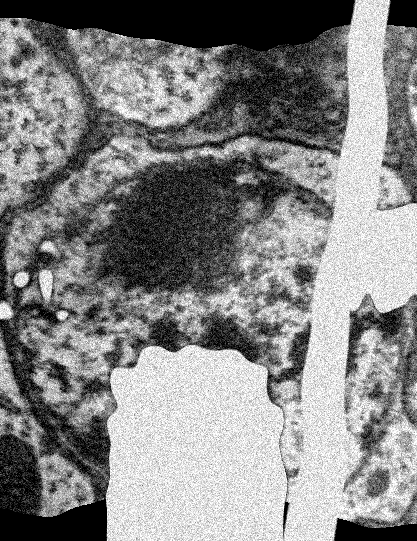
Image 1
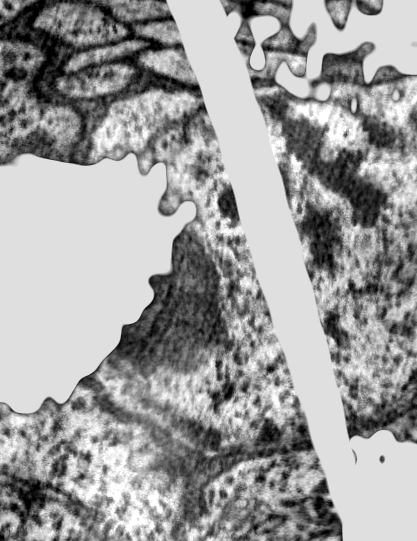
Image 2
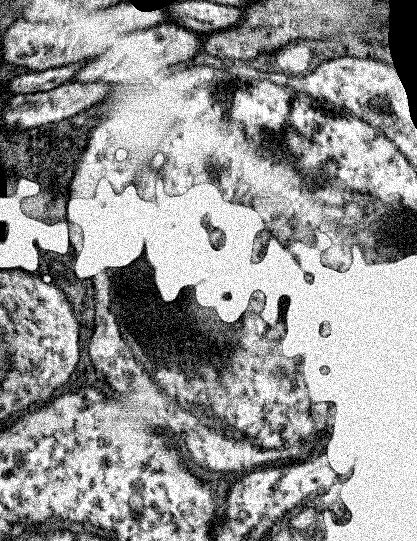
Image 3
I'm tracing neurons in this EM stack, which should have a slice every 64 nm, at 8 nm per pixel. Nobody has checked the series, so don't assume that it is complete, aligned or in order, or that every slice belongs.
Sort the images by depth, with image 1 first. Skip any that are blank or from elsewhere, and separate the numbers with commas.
1, 3, 2

